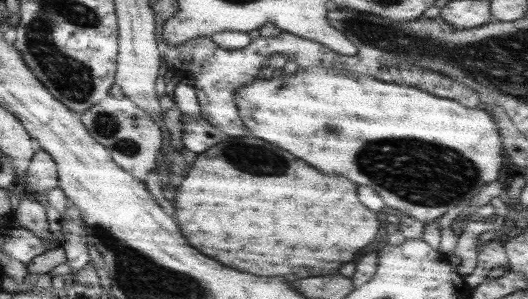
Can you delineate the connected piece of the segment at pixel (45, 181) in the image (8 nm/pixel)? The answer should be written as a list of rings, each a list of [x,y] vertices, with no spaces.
[[[41,147],[31,155],[23,175],[26,193],[43,198],[44,194],[56,187],[57,175],[55,161]]]

